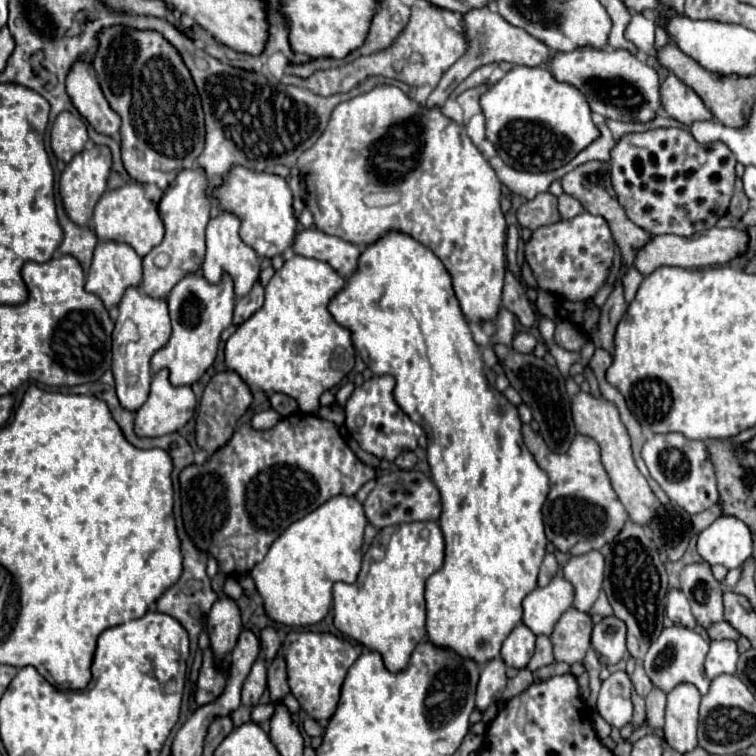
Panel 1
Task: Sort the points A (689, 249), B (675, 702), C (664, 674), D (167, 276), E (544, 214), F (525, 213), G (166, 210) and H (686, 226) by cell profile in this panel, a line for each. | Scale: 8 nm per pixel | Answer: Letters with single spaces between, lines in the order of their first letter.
A
B
C
D G
E F
H

